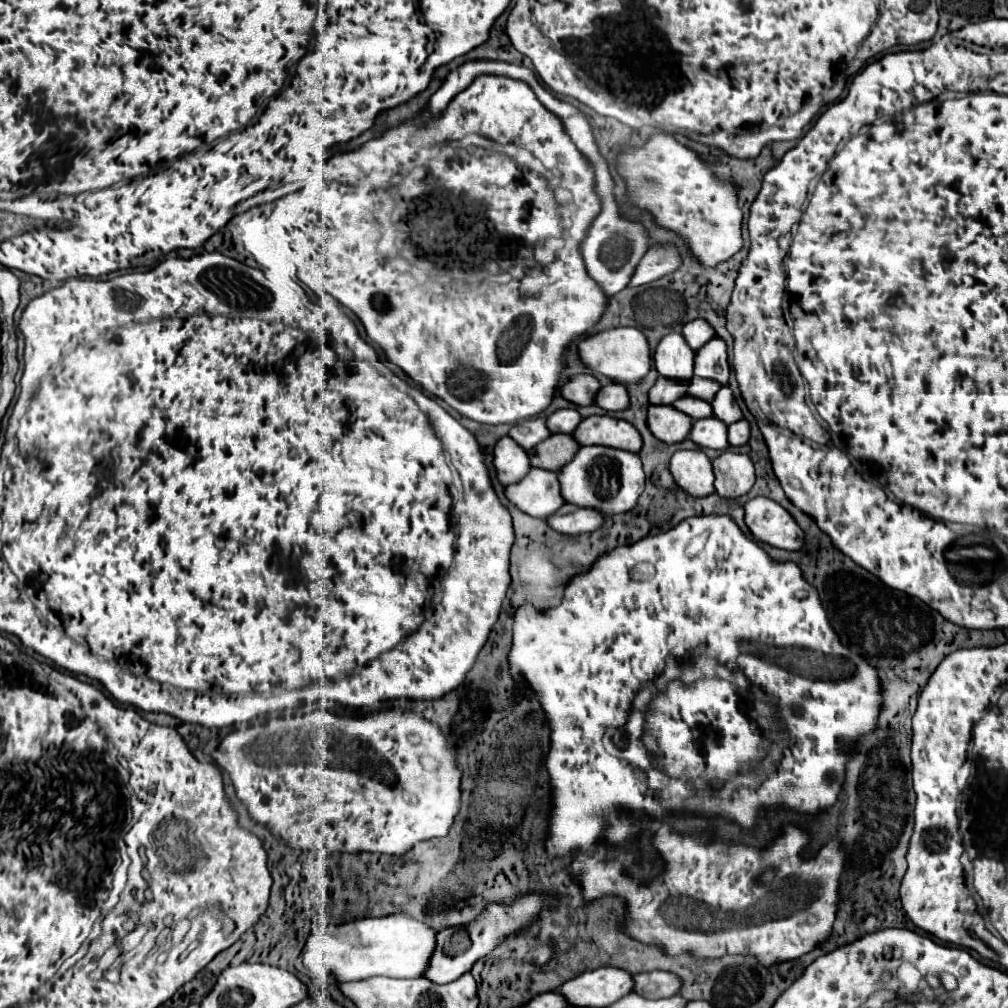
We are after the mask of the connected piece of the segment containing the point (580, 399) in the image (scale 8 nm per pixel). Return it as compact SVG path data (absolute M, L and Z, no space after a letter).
M581 373L571 377L571 381L561 387L561 395L573 401L575 405L593 405L593 397L597 395L599 389L601 389L601 383L595 375Z

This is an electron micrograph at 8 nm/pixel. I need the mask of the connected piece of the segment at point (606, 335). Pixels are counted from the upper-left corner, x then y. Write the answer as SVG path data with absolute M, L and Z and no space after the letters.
M615 327L615 329L607 329L601 333L589 335L587 339L579 343L579 353L581 353L583 363L593 373L601 373L613 379L615 383L623 383L623 385L641 381L651 369L649 341L643 337L643 333L637 327Z

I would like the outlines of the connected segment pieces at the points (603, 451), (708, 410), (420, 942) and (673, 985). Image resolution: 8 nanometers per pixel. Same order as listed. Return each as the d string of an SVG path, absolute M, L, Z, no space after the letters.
M603 445L581 447L575 459L559 471L559 481L561 481L561 495L567 503L593 507L603 511L605 515L631 511L645 489L645 473L641 467L641 457L631 451Z
M689 395L677 399L677 401L673 403L673 407L679 409L679 411L683 411L683 413L687 413L687 415L693 417L693 419L703 419L703 417L713 415L711 403L701 401L701 399L697 399L697 397L689 397Z
M407 913L387 917L369 917L339 927L315 927L307 939L303 961L313 971L313 961L329 969L341 983L361 981L375 975L385 977L423 977L429 955L437 945L437 933L427 923L413 919Z
M649 971L639 973L635 979L635 991L647 999L661 999L677 995L677 989L681 989L681 981L673 977L669 971Z

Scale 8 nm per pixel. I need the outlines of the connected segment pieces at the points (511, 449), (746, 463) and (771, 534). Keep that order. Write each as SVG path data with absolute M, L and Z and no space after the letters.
M501 437L495 445L495 459L493 465L497 469L497 477L503 485L517 483L525 473L529 473L529 457L527 451L521 449L513 439Z
M723 451L713 461L715 473L715 491L725 499L735 499L751 491L755 483L753 461L745 453Z
M755 497L745 503L745 523L757 541L779 549L801 549L801 529L789 511L773 499Z

